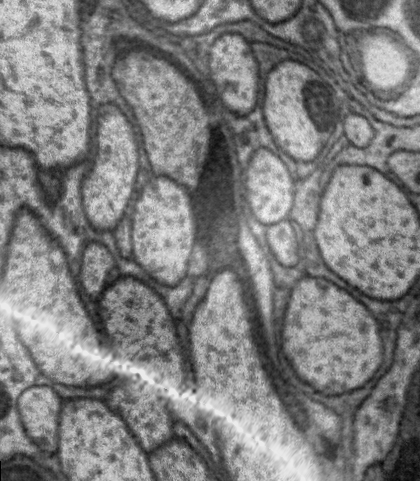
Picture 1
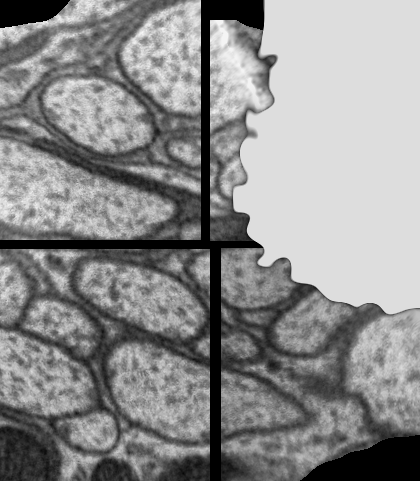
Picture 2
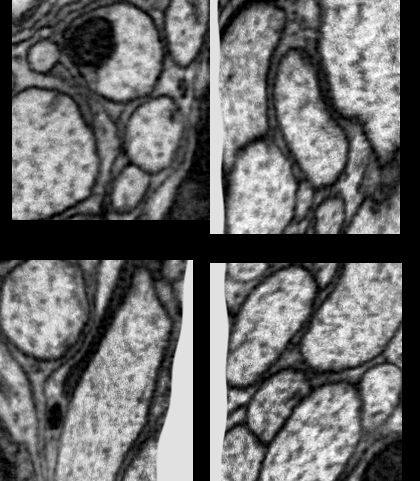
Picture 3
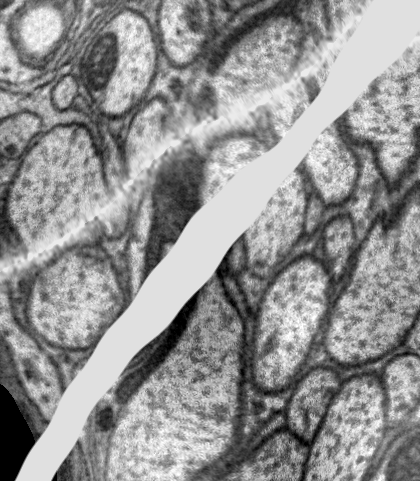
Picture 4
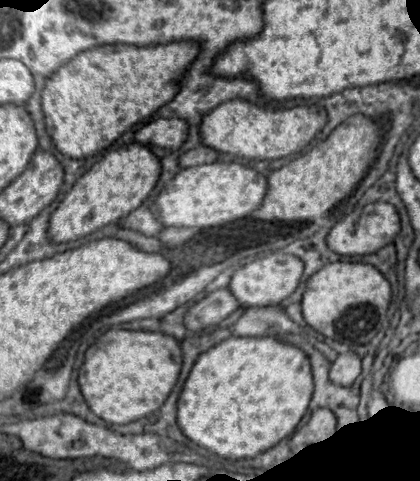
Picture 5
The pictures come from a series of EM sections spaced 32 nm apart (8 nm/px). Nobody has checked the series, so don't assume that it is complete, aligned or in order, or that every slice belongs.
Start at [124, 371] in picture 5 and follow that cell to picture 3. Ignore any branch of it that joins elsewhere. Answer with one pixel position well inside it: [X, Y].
[45, 302]

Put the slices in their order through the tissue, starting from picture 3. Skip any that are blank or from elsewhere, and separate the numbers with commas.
3, 4, 5, 1, 2

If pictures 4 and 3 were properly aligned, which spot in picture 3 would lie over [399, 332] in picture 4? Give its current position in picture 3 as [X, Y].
[379, 342]

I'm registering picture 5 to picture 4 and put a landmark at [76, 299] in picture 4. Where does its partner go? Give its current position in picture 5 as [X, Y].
[126, 374]

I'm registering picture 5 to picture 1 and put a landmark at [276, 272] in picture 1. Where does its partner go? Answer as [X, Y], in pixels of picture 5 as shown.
[176, 313]

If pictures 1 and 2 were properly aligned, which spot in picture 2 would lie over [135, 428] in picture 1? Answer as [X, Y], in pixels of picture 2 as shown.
[43, 334]

